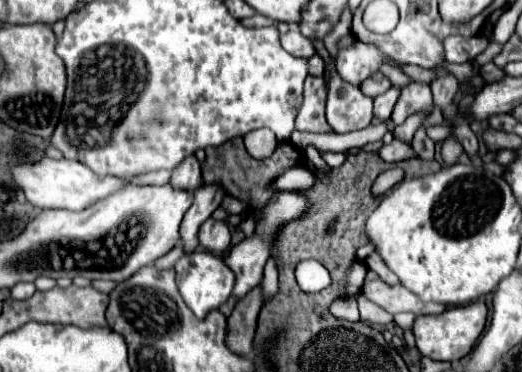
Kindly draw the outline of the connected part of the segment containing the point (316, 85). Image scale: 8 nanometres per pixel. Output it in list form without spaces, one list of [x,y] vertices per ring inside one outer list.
[[[307,76],[303,104],[301,104],[297,120],[295,120],[295,130],[331,132],[331,128],[325,120],[325,100],[327,100],[327,88],[325,88],[323,78]]]

